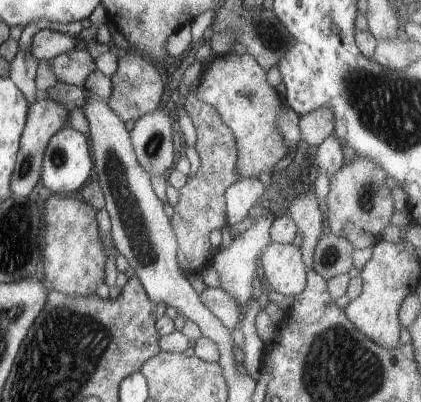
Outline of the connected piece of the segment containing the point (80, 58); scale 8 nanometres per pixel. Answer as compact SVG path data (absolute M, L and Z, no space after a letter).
M80 44L71 48L69 53L60 53L48 62L57 81L83 88L84 79L96 69L92 56L85 46Z

